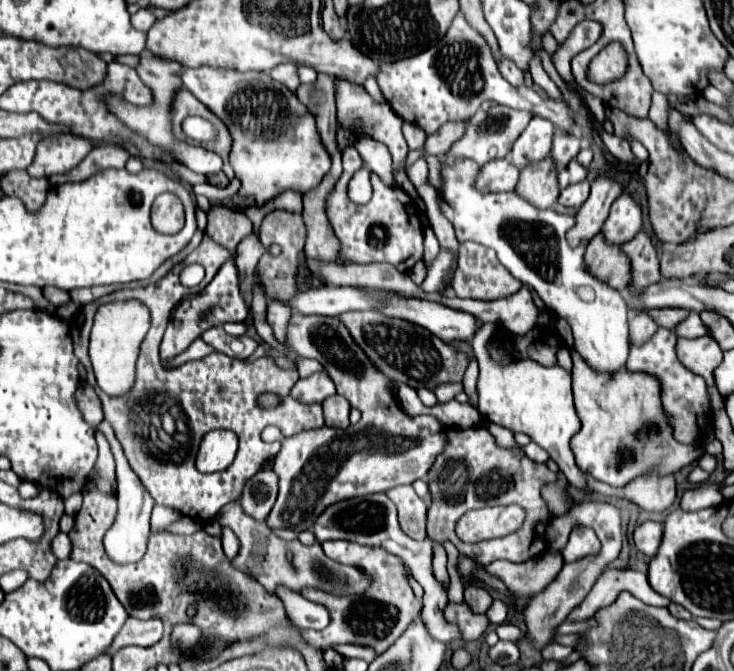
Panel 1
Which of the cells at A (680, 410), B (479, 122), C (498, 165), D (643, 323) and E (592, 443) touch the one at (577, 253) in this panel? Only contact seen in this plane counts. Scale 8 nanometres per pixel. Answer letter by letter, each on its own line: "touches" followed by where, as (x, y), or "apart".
A: touches (628, 354)
B: touches (463, 157)
C: touches (489, 191)
D: touches (628, 328)
E: touches (593, 366)

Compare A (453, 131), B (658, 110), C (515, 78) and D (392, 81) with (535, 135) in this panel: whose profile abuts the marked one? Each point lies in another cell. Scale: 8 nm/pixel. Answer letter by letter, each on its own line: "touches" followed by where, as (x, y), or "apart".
A: apart
B: apart
C: apart
D: touches (547, 119)

